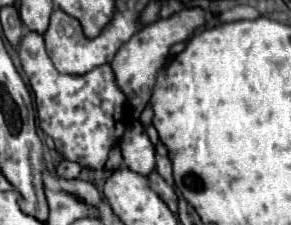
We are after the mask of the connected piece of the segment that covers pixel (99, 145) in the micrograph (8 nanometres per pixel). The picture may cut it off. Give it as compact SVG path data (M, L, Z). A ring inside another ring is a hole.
M37 32L23 36L19 42L19 58L35 94L39 126L55 140L55 150L87 170L103 170L109 150L119 142L129 124L125 96L115 84L111 66L103 64L81 76L61 74L45 50L43 36Z

